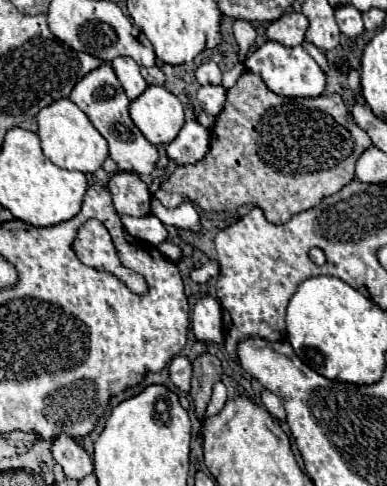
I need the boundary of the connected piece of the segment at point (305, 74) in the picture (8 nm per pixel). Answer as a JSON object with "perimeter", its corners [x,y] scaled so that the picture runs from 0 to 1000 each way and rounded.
{"perimeter":[[[690,82],[680,95],[669,95],[659,107],[649,107],[633,123],[633,144],[669,152],[680,160],[680,169],[690,173],[695,185],[705,185],[711,193],[726,198],[747,198],[747,202],[804,202],[804,198],[829,198],[840,189],[840,148],[824,136],[824,123],[835,123],[840,115],[829,115],[824,107],[804,111],[809,91],[783,86],[762,99],[731,95],[721,86]]]}

